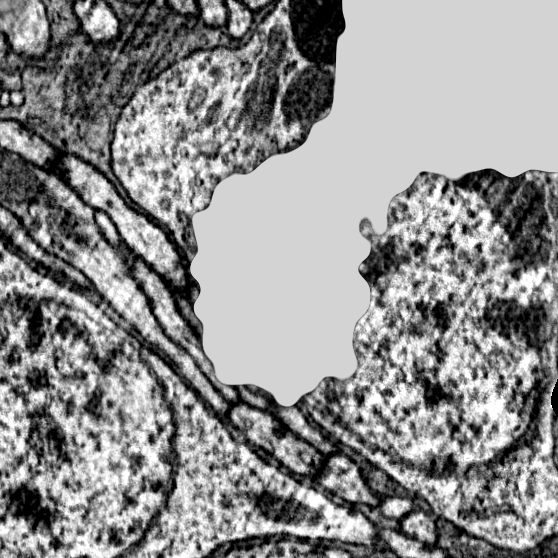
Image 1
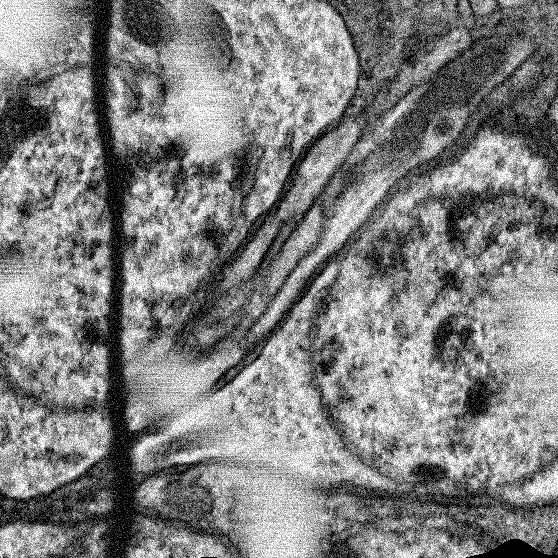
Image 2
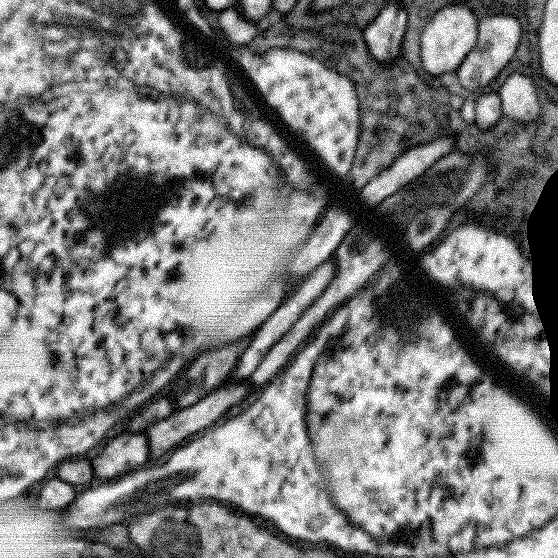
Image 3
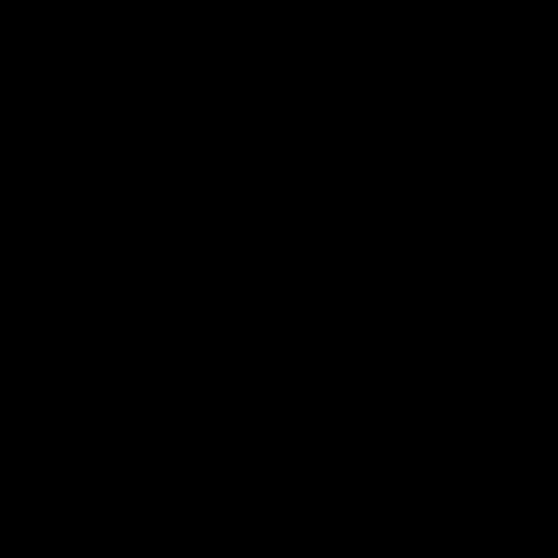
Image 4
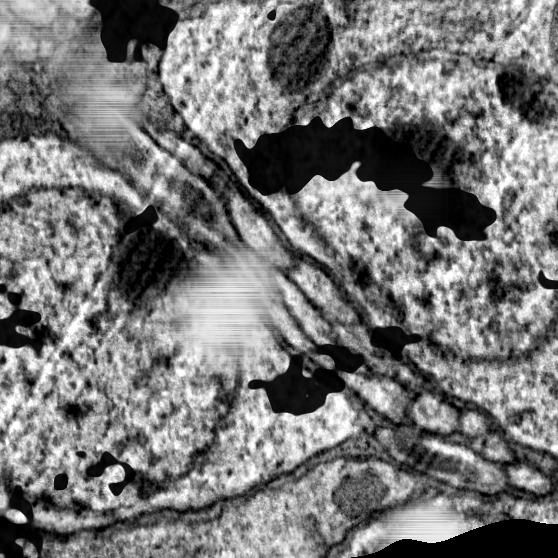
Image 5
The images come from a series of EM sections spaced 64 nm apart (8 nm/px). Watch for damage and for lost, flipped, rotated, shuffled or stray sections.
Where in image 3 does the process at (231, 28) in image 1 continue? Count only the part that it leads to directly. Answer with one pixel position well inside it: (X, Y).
(240, 31)

